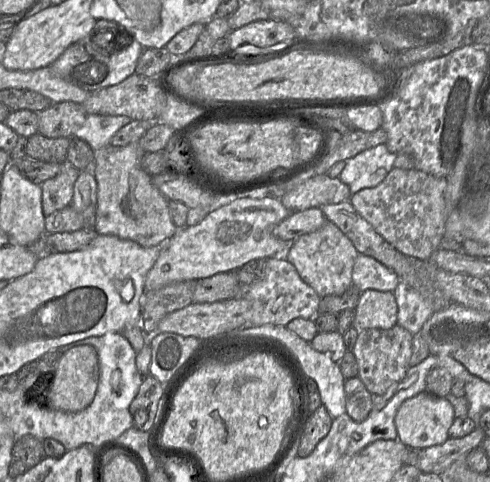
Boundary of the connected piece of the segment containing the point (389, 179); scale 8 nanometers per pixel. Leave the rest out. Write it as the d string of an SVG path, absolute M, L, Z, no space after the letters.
M393 168L374 188L361 189L350 202L390 245L407 257L428 260L440 247L447 221L447 180L417 169Z

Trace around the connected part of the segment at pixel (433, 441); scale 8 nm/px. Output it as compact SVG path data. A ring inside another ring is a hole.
M427 391L405 400L399 407L394 423L397 439L409 449L423 449L444 443L448 438L448 430L455 419L451 402Z

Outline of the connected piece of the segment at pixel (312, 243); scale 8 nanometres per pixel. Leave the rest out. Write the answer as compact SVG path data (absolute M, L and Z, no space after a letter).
M326 220L316 231L294 240L285 258L295 266L303 281L322 298L341 295L352 287L352 270L358 255L351 240L334 223Z

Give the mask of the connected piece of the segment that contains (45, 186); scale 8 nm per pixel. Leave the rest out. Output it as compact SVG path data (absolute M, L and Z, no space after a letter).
M68 161L61 164L60 172L42 182L42 208L45 216L71 205L73 187L80 170Z

